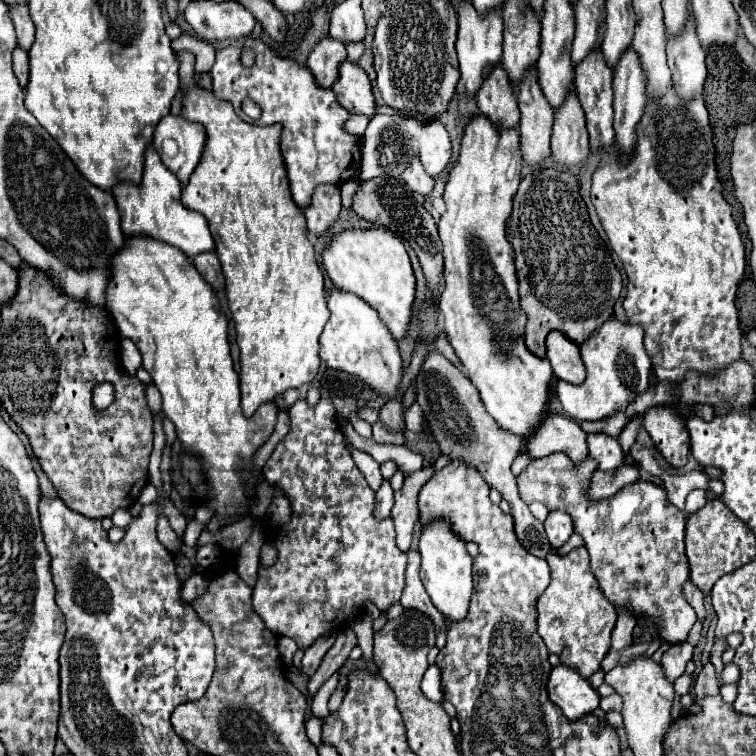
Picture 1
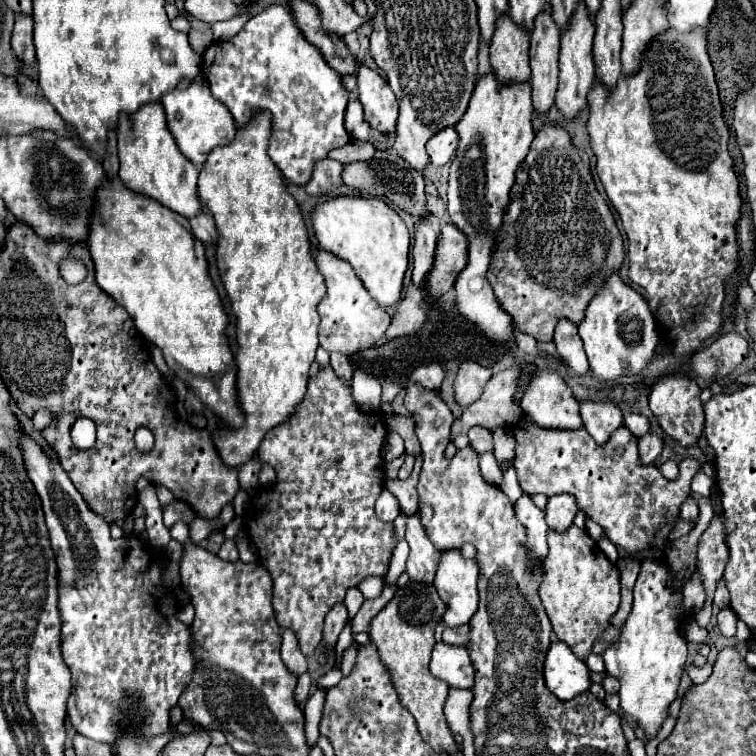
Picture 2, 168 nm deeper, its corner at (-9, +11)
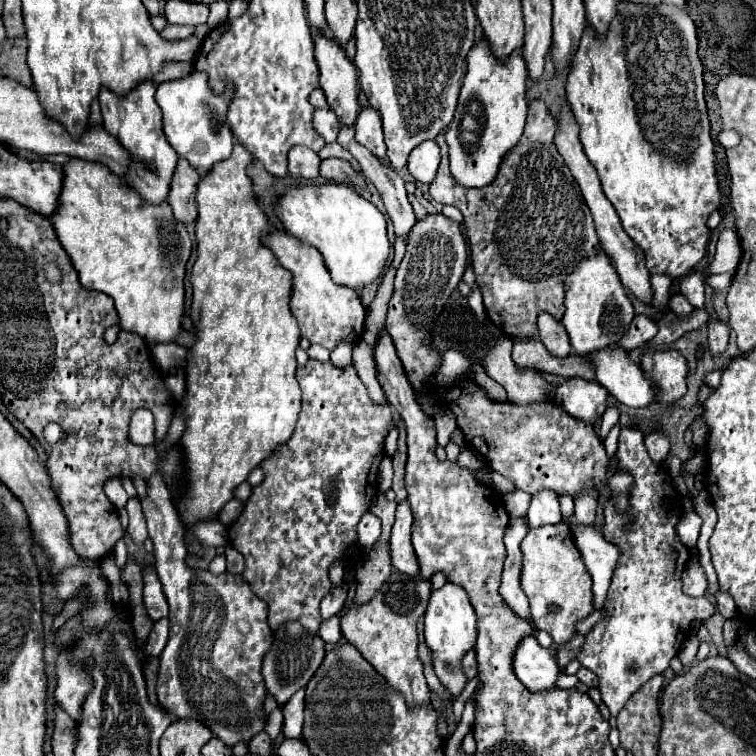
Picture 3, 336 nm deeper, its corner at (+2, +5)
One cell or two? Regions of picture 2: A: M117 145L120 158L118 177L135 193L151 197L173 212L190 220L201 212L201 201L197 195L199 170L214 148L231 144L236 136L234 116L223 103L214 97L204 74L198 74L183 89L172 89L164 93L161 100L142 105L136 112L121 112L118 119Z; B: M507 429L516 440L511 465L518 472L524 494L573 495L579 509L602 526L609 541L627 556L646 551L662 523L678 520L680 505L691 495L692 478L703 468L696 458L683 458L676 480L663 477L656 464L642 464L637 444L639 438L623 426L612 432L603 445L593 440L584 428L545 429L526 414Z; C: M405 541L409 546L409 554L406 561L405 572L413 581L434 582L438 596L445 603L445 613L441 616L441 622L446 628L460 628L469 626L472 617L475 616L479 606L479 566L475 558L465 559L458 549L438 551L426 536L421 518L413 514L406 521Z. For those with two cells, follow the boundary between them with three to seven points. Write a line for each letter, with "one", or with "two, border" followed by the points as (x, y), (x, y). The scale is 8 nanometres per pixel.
A: two, border (161, 100), (166, 126), (173, 136), (177, 148), (199, 169)
B: one
C: two, border (441, 552), (436, 567), (433, 581)

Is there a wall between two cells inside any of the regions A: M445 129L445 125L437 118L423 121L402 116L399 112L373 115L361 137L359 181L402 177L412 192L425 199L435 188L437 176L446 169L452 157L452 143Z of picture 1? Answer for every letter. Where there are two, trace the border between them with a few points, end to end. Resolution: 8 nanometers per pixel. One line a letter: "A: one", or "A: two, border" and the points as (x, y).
A: two, border (402, 176), (402, 171), (414, 156), (422, 167), (435, 178)

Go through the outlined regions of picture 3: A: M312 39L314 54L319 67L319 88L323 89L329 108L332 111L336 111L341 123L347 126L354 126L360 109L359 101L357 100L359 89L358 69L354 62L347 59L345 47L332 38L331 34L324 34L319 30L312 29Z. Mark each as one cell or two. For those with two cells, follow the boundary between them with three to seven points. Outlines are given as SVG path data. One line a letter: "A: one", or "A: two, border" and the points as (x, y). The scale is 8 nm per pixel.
A: one

